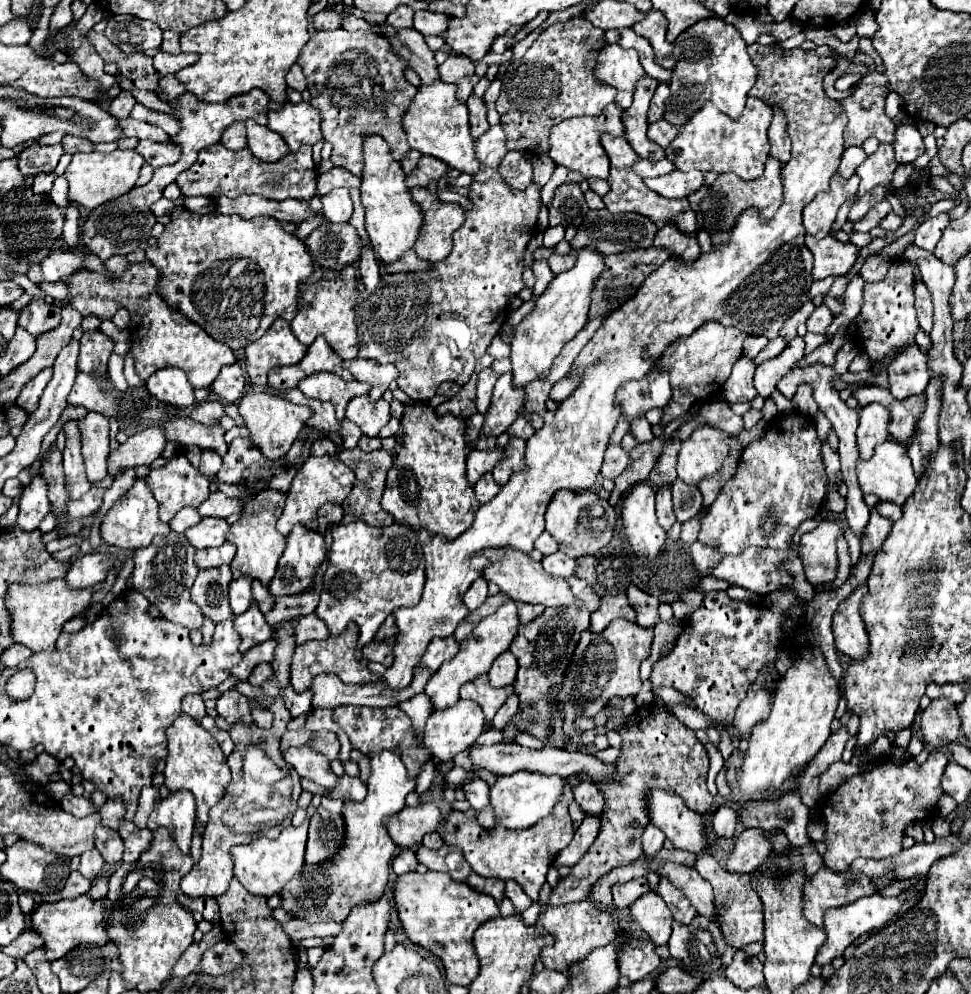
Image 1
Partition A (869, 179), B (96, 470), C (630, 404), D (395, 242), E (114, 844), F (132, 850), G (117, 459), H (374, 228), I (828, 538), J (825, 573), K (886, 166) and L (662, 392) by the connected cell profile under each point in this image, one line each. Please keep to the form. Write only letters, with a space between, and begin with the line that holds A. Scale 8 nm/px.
A K
B
C L
D H
E
F
G
I J

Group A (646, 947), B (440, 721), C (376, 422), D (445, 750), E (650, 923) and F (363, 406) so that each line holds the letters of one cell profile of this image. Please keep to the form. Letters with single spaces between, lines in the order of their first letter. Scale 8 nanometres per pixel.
A
B D
C F
E

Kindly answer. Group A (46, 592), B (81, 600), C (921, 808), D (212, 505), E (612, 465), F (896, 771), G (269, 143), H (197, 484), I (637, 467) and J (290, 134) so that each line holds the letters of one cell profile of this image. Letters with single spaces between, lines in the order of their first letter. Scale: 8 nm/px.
A B
C F
D
E
G
H
I
J

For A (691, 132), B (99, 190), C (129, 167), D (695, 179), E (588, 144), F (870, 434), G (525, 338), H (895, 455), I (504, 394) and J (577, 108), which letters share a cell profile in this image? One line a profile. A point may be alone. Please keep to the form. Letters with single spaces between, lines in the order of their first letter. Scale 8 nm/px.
A
B C
D
E
F
G
H
I
J

